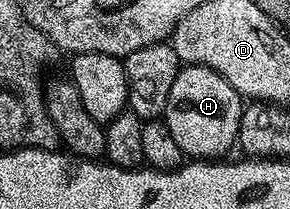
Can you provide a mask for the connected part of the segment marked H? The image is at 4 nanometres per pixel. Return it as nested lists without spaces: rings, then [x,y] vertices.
[[[190,64],[181,67],[180,73],[174,78],[162,119],[185,157],[215,160],[227,157],[227,152],[237,143],[244,109],[241,96],[236,93],[234,86],[230,86],[230,82],[226,82],[226,78],[222,78],[220,72],[201,64]]]

